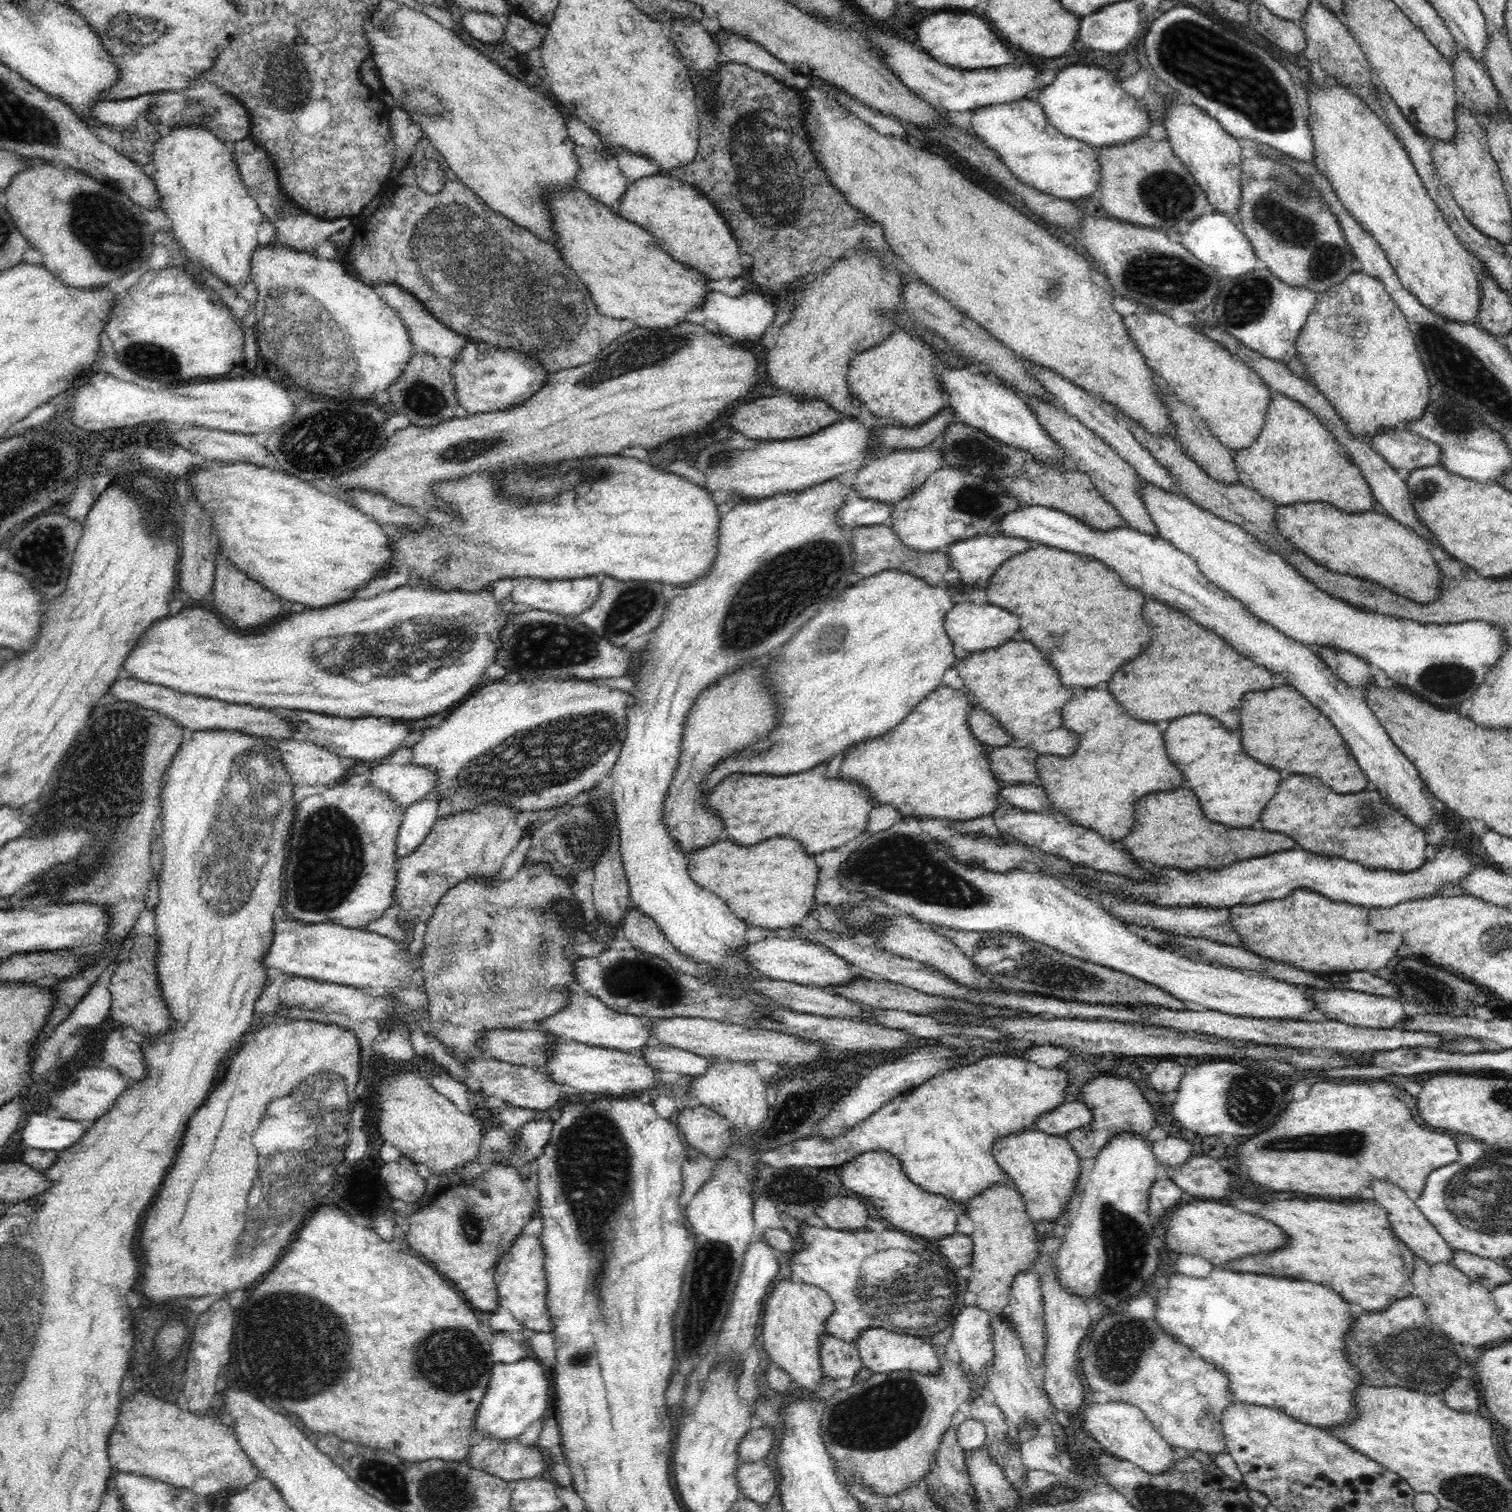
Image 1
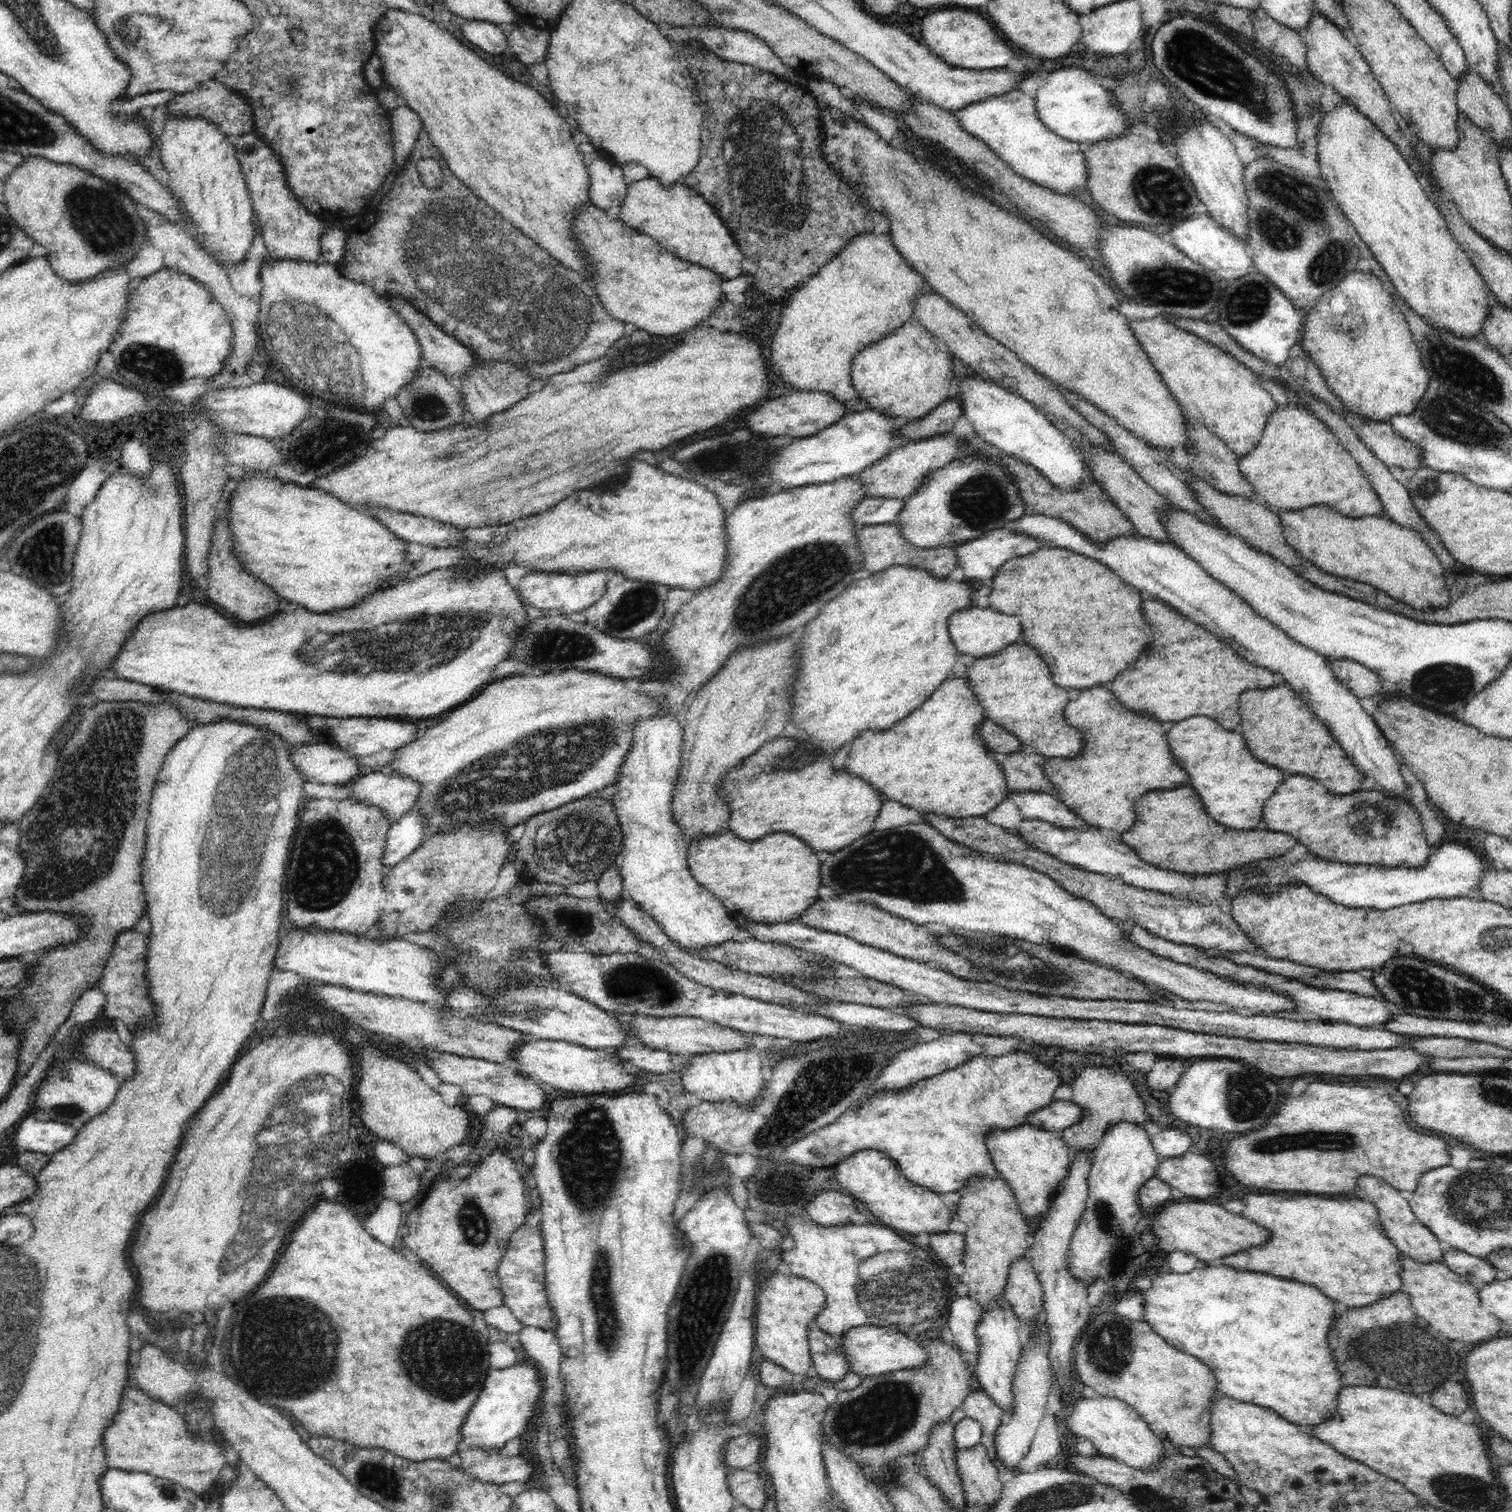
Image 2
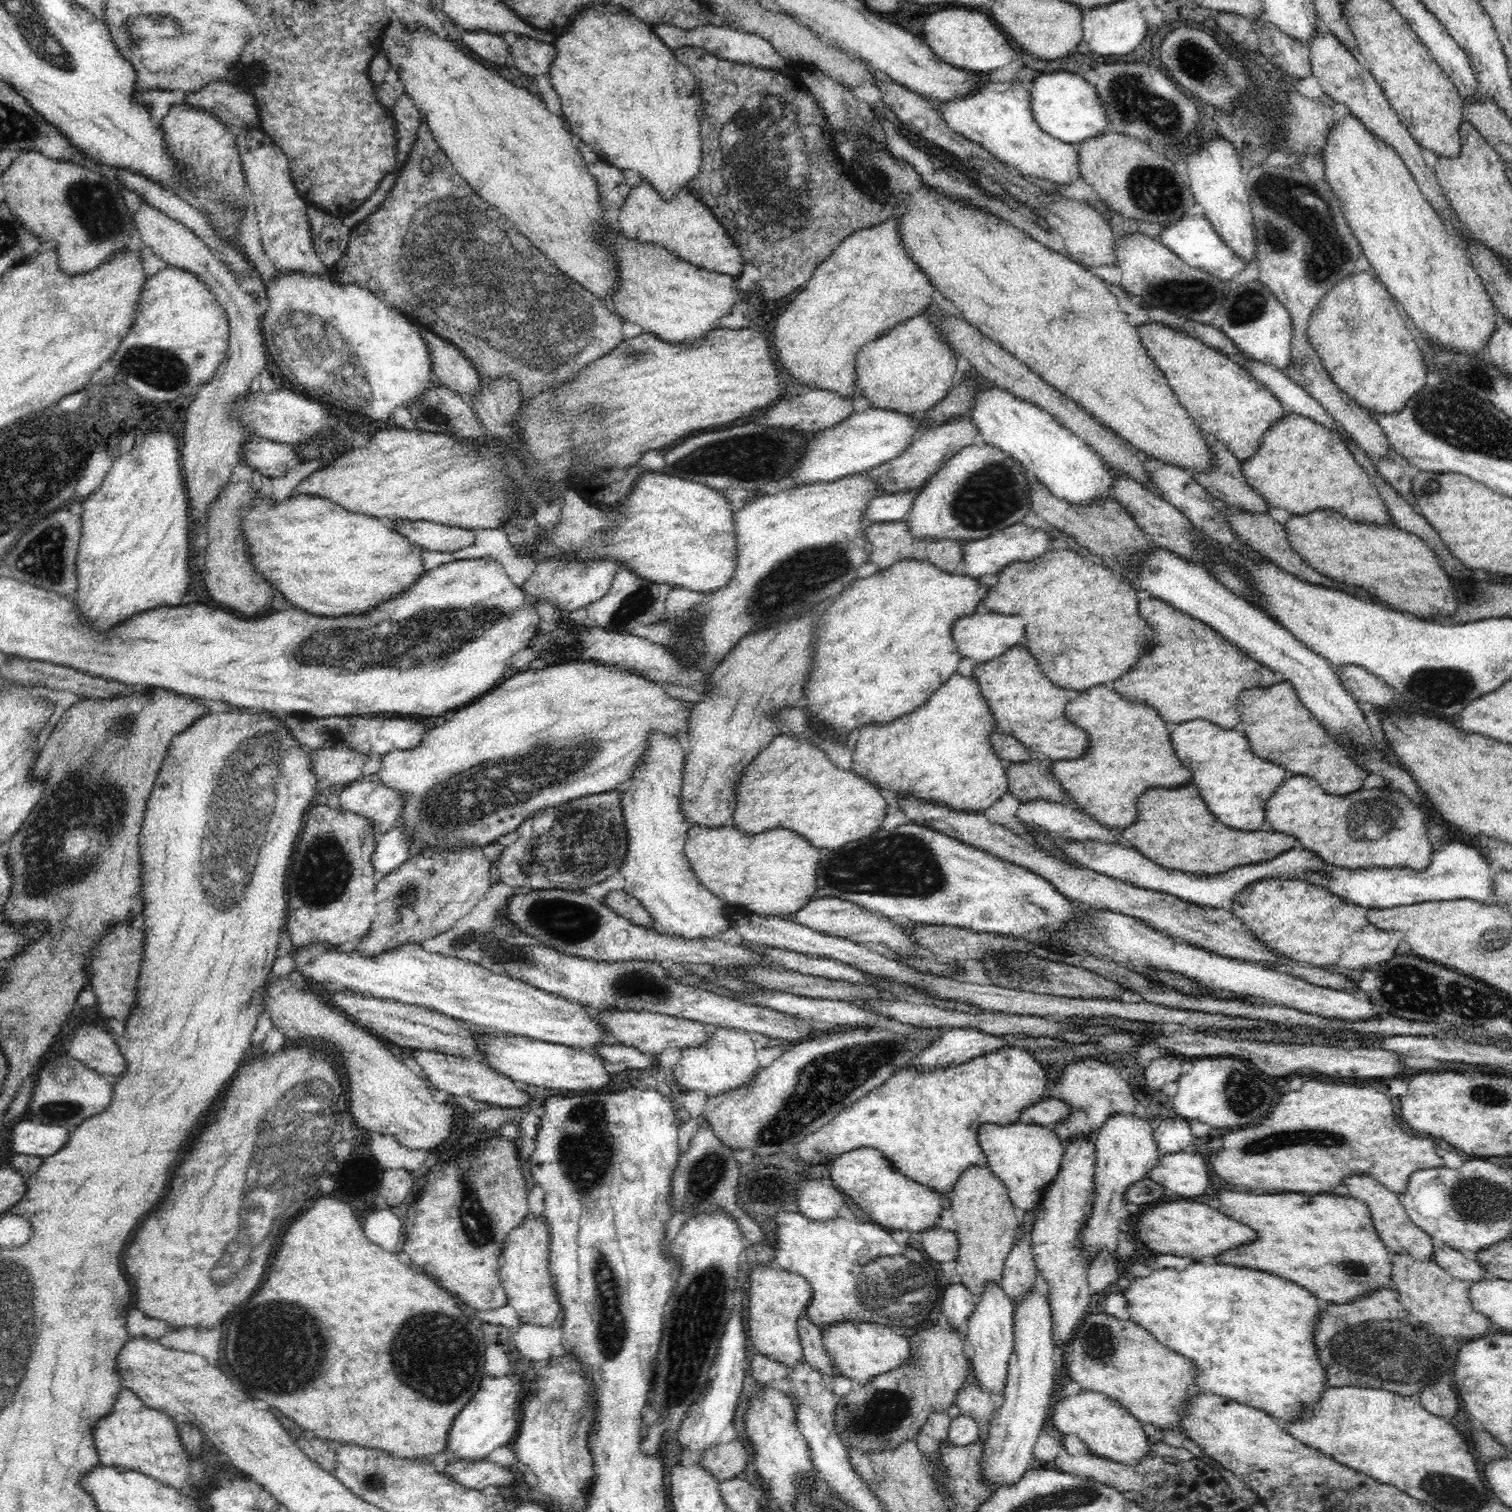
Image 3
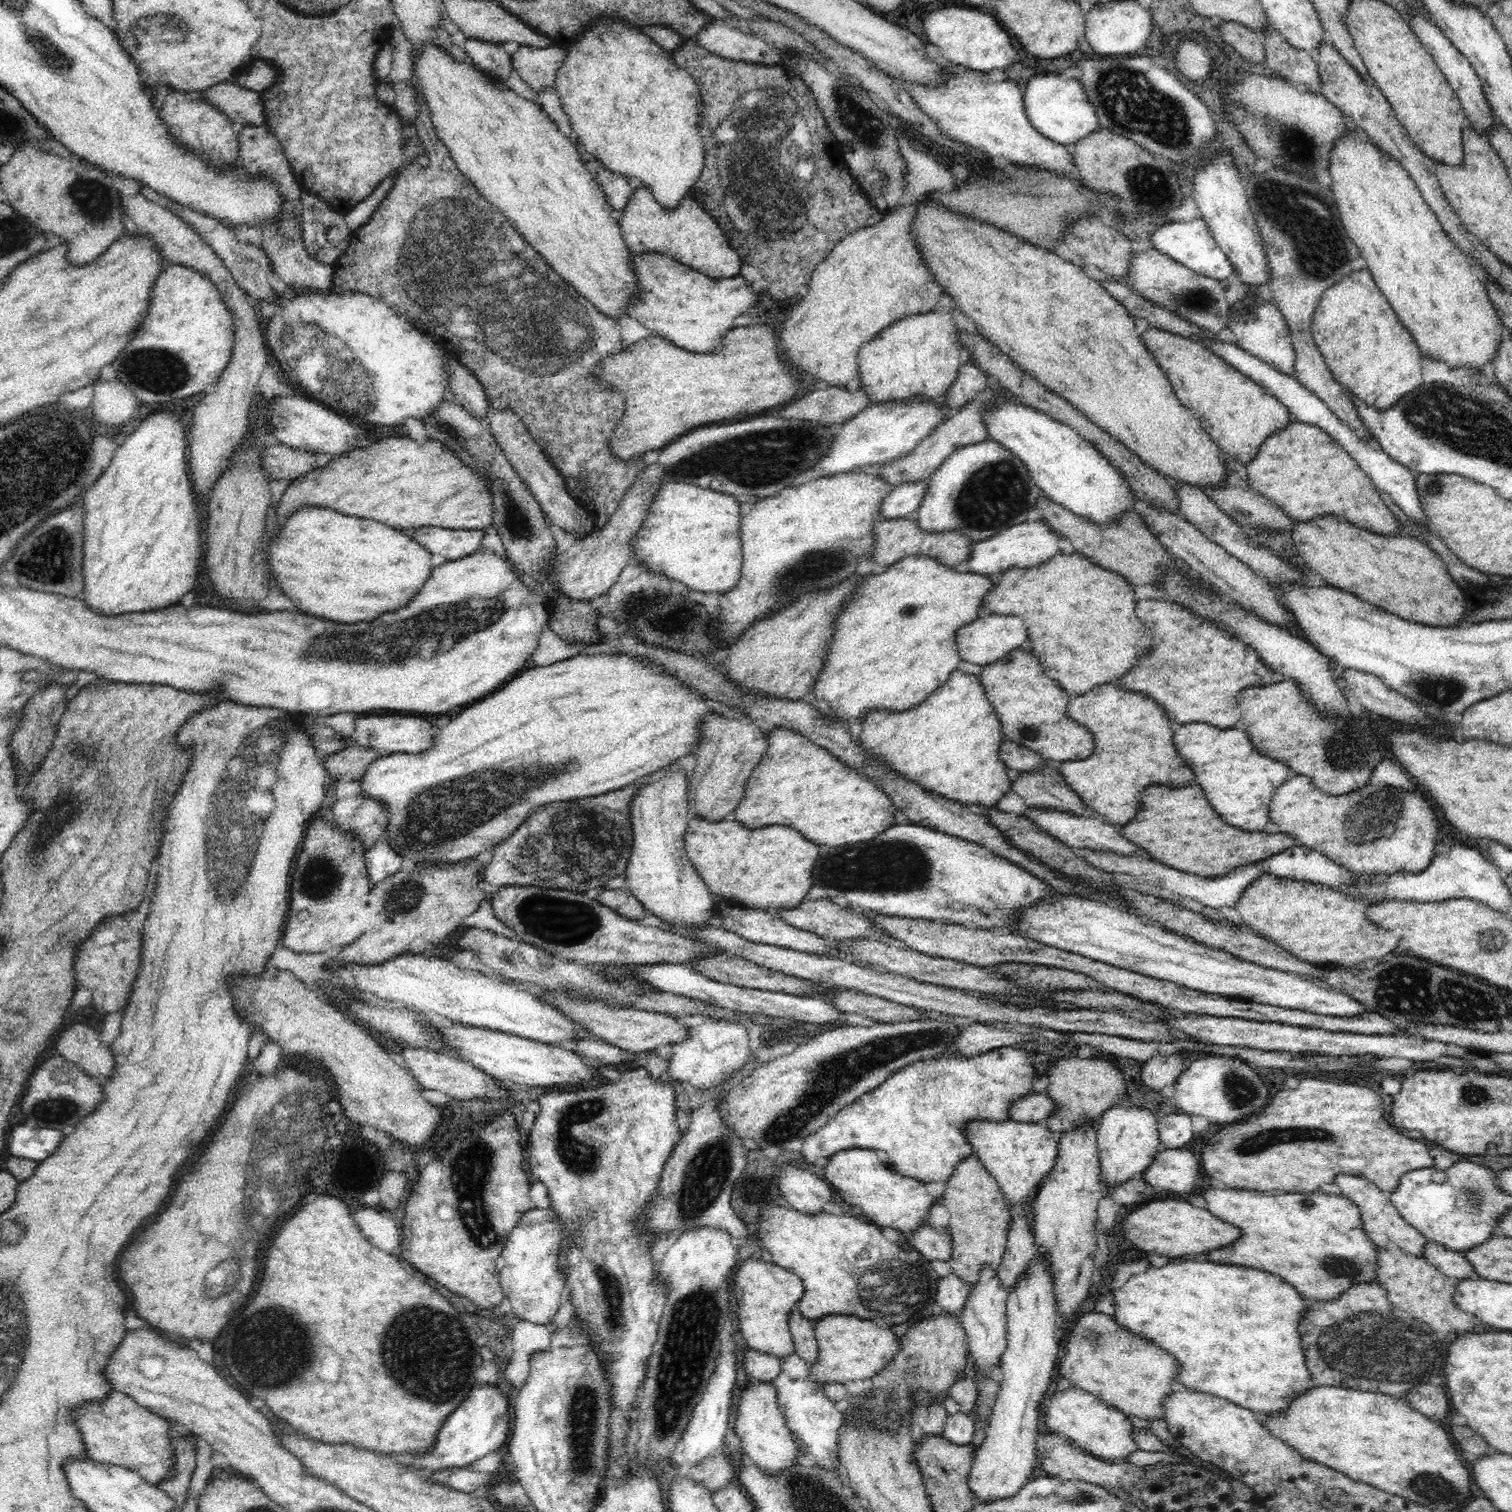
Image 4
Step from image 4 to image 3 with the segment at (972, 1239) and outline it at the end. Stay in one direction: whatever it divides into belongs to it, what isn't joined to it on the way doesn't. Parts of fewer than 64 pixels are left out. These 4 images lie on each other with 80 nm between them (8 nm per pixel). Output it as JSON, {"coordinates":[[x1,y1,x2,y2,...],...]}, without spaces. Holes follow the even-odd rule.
{"coordinates":[[988,1166,968,1168,951,1191,951,1210,958,1239,956,1272,969,1292,976,1298,982,1298,988,1284,998,1285,1002,1281,1004,1263,1022,1234,1022,1224,1016,1219,1007,1187]]}

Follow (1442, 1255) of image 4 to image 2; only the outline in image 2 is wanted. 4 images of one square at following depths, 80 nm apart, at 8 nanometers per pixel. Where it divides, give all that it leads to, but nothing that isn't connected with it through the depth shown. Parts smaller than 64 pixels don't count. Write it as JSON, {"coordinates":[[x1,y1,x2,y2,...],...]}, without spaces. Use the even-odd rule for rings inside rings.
{"coordinates":[[1460,1249,1444,1251,1441,1260,1452,1272,1472,1281,1478,1289,1495,1281,1500,1275,1486,1258,1472,1256]]}

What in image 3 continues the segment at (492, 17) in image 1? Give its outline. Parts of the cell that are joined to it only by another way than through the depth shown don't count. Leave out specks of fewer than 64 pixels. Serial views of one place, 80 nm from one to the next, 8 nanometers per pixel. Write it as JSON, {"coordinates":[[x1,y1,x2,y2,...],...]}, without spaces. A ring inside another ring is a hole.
{"coordinates":[[473,29,461,30,462,42,484,62,494,64,497,68,502,68,511,64,509,47,506,45,502,34,494,31]]}

